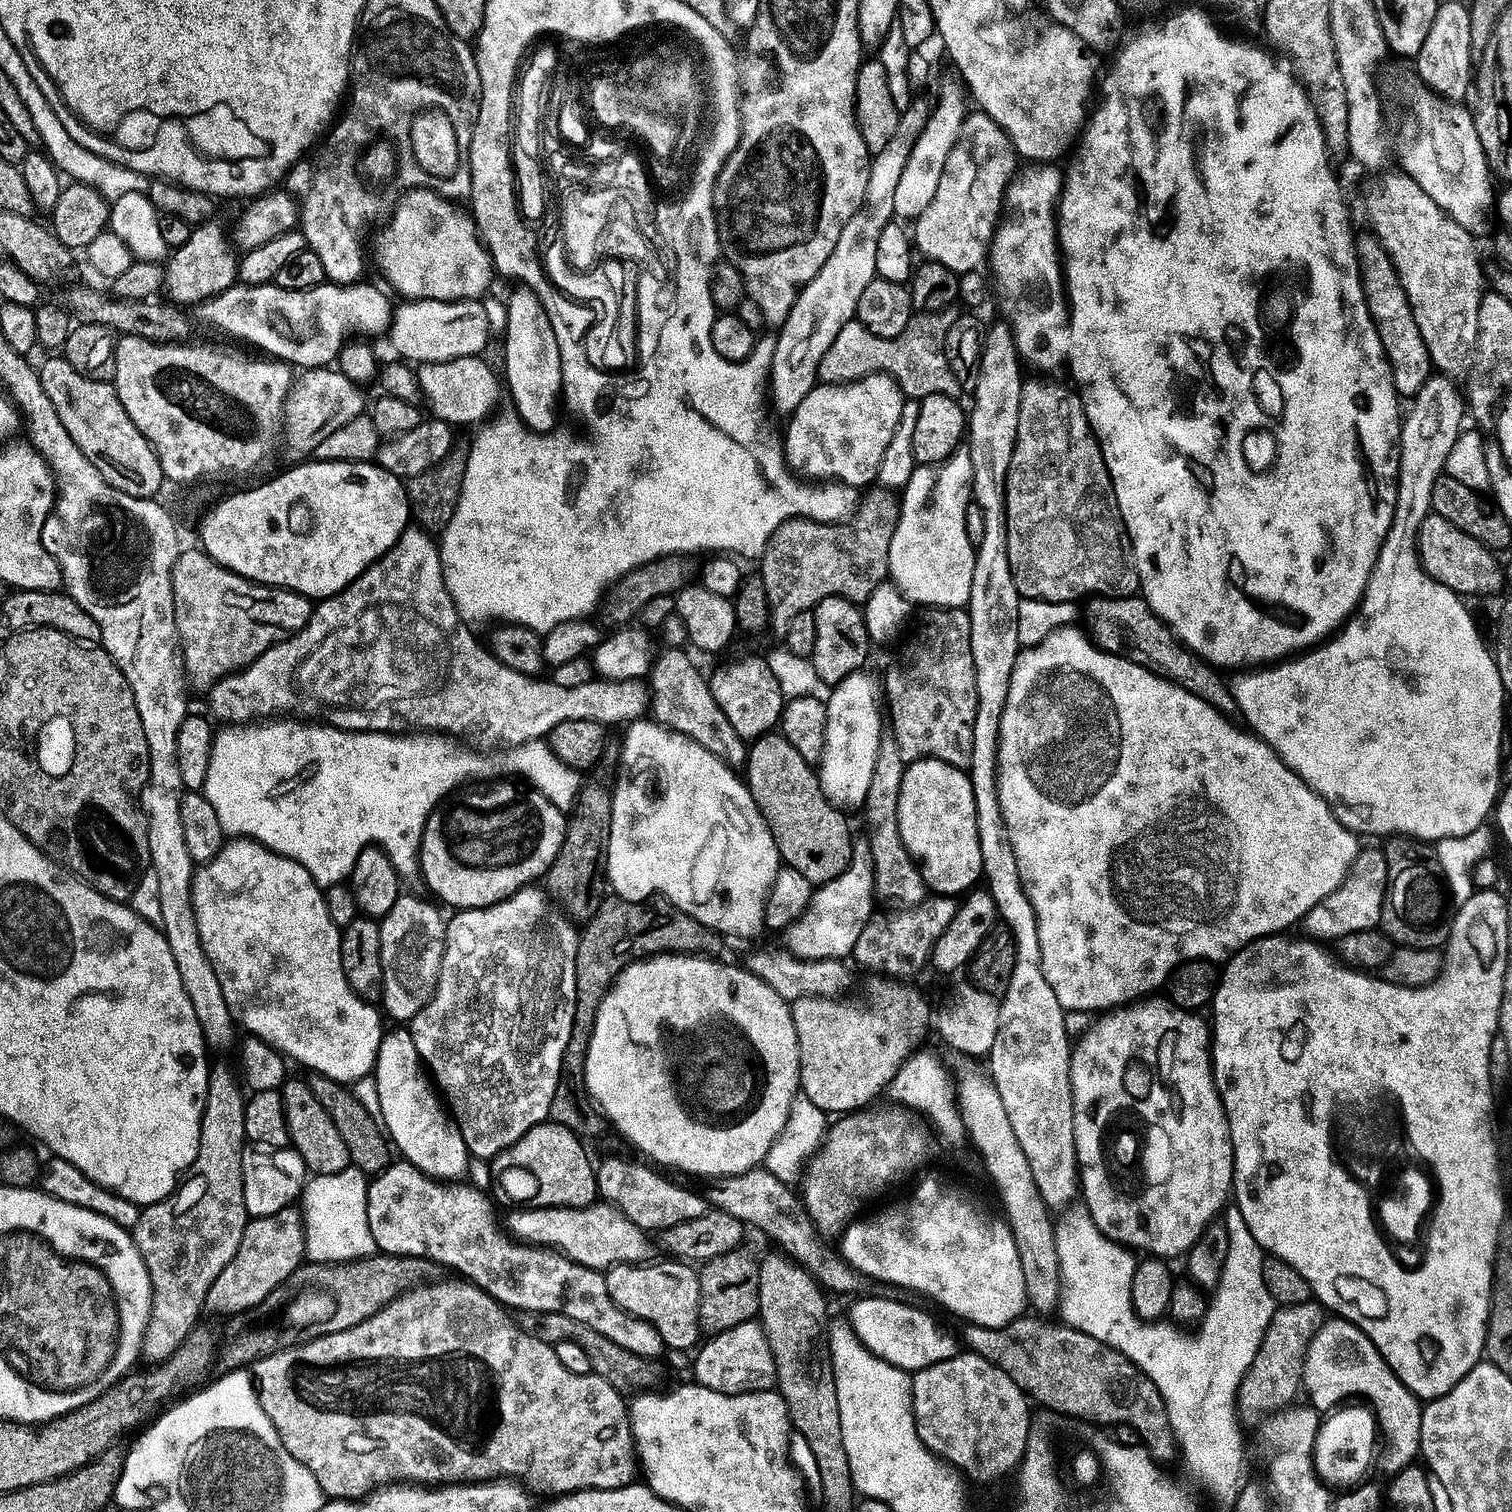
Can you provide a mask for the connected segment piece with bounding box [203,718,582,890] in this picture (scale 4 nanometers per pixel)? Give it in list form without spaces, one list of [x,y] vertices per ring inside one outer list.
[[[276,718],[271,722],[253,722],[247,726],[224,726],[219,729],[216,733],[216,741],[214,742],[214,750],[212,751],[212,757],[210,758],[210,774],[206,778],[206,786],[203,790],[203,795],[206,799],[209,800],[210,804],[214,806],[214,811],[218,814],[218,818],[221,820],[222,830],[224,831],[225,837],[228,838],[243,838],[246,840],[255,840],[257,844],[263,844],[265,848],[268,848],[272,852],[278,853],[279,856],[285,856],[286,858],[290,858],[291,860],[296,860],[301,864],[304,869],[309,872],[309,874],[314,878],[314,882],[318,887],[322,890],[327,890],[329,888],[333,888],[336,884],[343,884],[345,881],[349,879],[352,875],[352,871],[354,870],[354,866],[358,862],[358,858],[367,848],[377,847],[381,848],[384,853],[388,855],[388,857],[396,863],[397,866],[404,866],[404,863],[407,860],[415,861],[417,857],[420,855],[420,847],[422,846],[422,842],[424,841],[424,831],[426,830],[426,822],[432,816],[432,812],[439,808],[441,804],[445,803],[453,794],[459,793],[461,789],[465,787],[464,784],[467,780],[480,780],[476,782],[492,782],[497,778],[503,777],[500,776],[503,772],[509,772],[512,776],[521,776],[521,781],[527,782],[531,787],[535,788],[537,792],[541,792],[544,797],[546,797],[551,804],[554,806],[558,806],[558,810],[562,813],[568,814],[571,813],[572,809],[576,807],[576,799],[580,797],[580,790],[582,787],[582,779],[580,780],[581,773],[577,771],[577,769],[570,767],[569,764],[563,764],[560,761],[559,757],[556,756],[555,752],[552,751],[551,747],[548,747],[545,743],[541,741],[532,741],[528,744],[519,745],[515,750],[508,750],[504,757],[496,756],[475,756],[472,752],[463,752],[462,749],[459,748],[457,741],[453,739],[453,737],[447,734],[408,734],[412,736],[400,736],[404,734],[393,734],[391,732],[343,732],[342,730],[338,730],[337,728],[329,728],[327,724],[323,722],[305,722],[300,718]]]

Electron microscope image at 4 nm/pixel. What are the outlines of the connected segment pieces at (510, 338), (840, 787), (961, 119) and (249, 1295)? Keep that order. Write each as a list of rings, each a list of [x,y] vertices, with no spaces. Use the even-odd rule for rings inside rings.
[[[517,287],[517,292],[508,300],[508,329],[504,332],[504,380],[510,390],[514,402],[514,410],[520,420],[533,432],[546,434],[555,431],[556,412],[560,407],[563,393],[562,354],[558,350],[558,338],[554,334],[554,326],[546,314],[542,302],[533,294],[532,289]]]
[[[867,671],[856,672],[835,685],[827,702],[826,746],[818,765],[818,775],[826,798],[841,810],[865,807],[871,782],[874,781],[875,766],[878,765],[879,748],[886,735],[882,688],[878,680],[868,675]]]
[[[958,86],[943,88],[940,94],[940,104],[936,110],[934,108],[931,111],[926,130],[919,136],[910,158],[904,165],[902,179],[895,194],[895,212],[899,219],[919,219],[938,192],[938,184],[942,180],[942,171],[945,169],[946,161],[950,156],[950,151],[957,144],[962,126],[968,117],[968,110],[966,110],[968,100],[963,87]]]
[[[295,1207],[282,1210],[272,1217],[253,1219],[245,1230],[242,1246],[226,1270],[209,1290],[207,1311],[216,1316],[236,1316],[239,1312],[259,1309],[278,1286],[282,1286],[305,1263],[307,1234],[304,1217]],[[296,1211],[296,1212],[295,1212]]]

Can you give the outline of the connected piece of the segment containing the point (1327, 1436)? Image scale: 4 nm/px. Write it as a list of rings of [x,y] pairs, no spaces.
[[[1352,1404],[1331,1413],[1321,1423],[1314,1446],[1314,1466],[1321,1482],[1334,1490],[1360,1486],[1368,1478],[1366,1476],[1376,1460],[1378,1431],[1376,1416],[1368,1406]]]

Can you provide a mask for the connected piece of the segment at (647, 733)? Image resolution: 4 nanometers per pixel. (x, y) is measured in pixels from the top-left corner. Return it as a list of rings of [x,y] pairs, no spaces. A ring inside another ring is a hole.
[[[645,718],[636,721],[627,729],[628,737],[622,740],[622,751],[618,767],[620,767],[620,781],[614,784],[612,801],[614,802],[614,822],[612,823],[612,833],[610,842],[606,849],[606,880],[617,897],[622,900],[633,900],[636,904],[643,904],[653,898],[663,898],[667,903],[672,904],[678,910],[690,914],[702,926],[713,928],[725,938],[741,936],[744,940],[752,940],[760,931],[765,931],[764,908],[768,904],[768,895],[778,878],[782,861],[780,851],[776,845],[776,840],[768,828],[760,808],[754,802],[752,791],[748,789],[747,783],[740,780],[711,752],[708,748],[703,748],[704,744],[699,740],[691,740],[690,737],[682,733],[673,732],[669,728],[661,727],[660,724]]]

